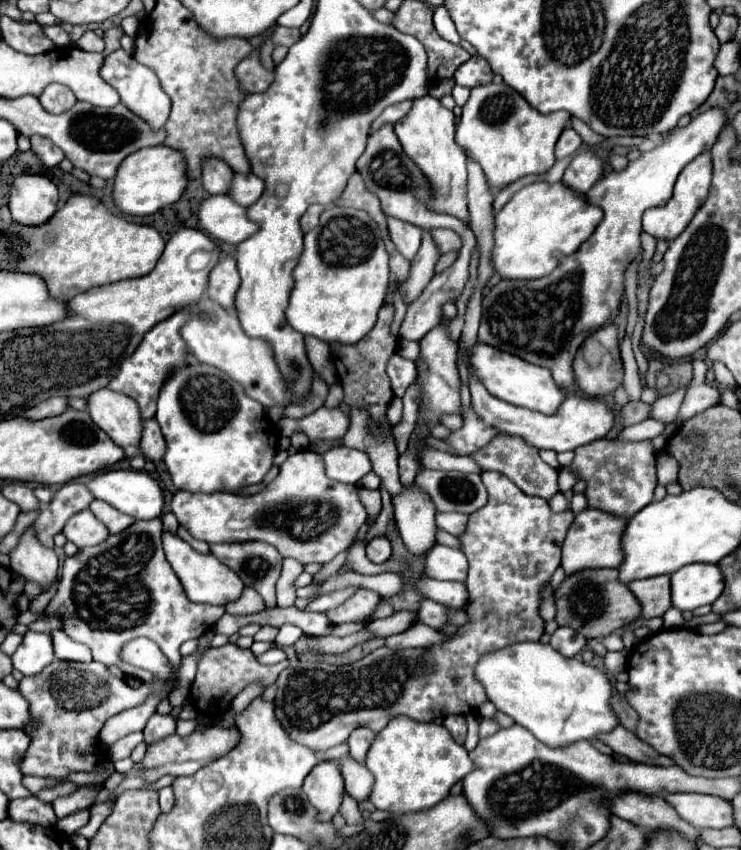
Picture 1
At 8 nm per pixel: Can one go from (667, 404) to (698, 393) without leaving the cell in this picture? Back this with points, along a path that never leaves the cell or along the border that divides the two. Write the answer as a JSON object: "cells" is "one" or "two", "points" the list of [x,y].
{"cells":"two","points":[[667,424],[672,424],[676,420],[679,408],[681,407],[683,398],[686,396],[686,393],[688,392],[689,386]]}

